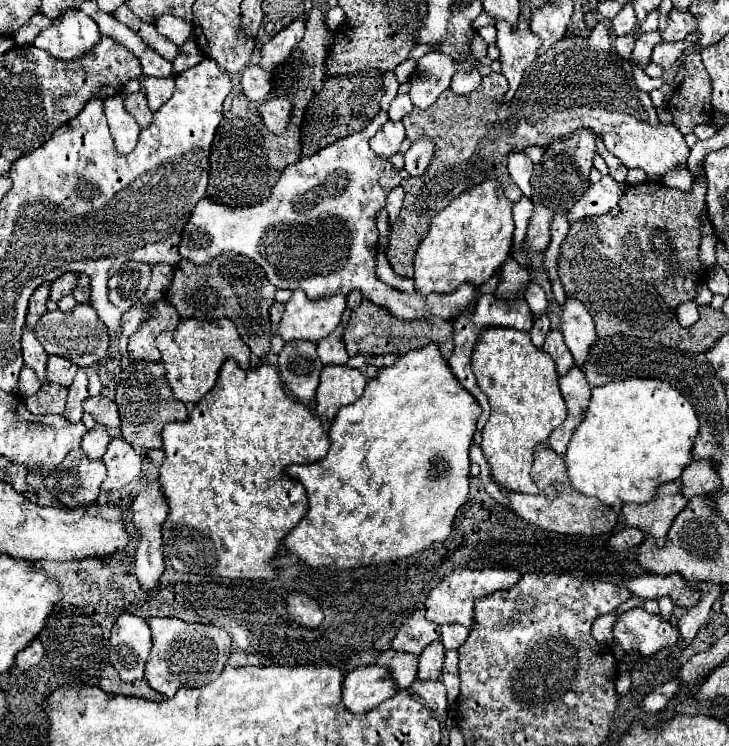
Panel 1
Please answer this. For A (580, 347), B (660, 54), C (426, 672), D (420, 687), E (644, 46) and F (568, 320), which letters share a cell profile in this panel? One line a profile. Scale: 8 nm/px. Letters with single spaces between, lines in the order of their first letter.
A F
B
C
D
E

